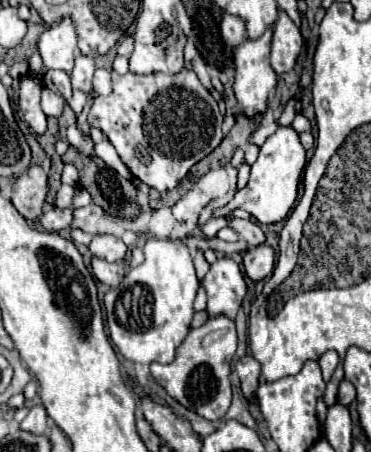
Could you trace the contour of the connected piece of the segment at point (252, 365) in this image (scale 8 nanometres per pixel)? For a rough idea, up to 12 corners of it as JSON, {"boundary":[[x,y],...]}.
{"boundary":[[252,355],[238,359],[244,397],[256,403],[260,363]]}

